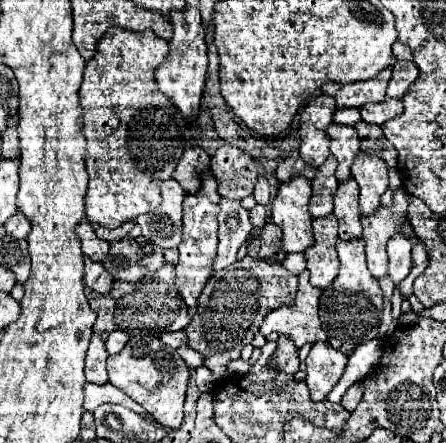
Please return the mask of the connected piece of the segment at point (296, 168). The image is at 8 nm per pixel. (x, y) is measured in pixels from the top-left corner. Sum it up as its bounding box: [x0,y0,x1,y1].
[276,150,316,182]

